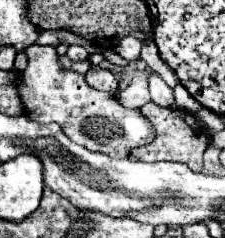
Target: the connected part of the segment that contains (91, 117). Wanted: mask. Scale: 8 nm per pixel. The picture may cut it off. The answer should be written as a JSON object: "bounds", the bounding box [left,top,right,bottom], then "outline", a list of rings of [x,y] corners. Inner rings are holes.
{"bounds":[17,44,155,158],"outline":[[[33,44],[25,50],[25,54],[29,64],[19,76],[17,90],[29,120],[57,122],[75,144],[103,152],[111,158],[127,158],[131,148],[149,144],[155,138],[155,130],[141,110],[121,106],[111,92],[95,90],[85,82],[85,76],[75,74],[73,70],[63,70],[57,64],[57,52],[53,46]]]}

